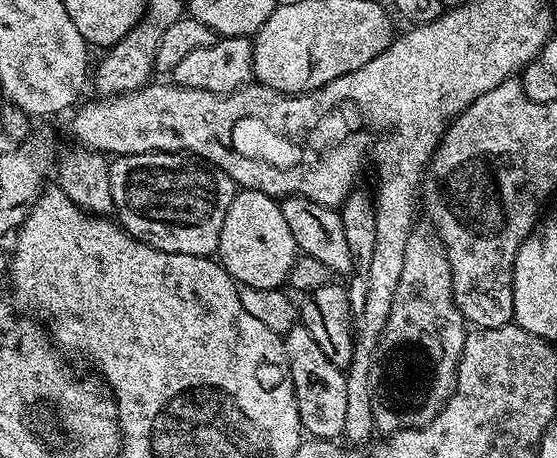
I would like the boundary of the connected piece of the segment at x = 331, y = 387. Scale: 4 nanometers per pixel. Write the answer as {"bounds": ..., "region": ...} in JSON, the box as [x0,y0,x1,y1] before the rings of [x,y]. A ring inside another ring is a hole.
{"bounds":[283,327,347,440],"region":[[[292,327],[283,338],[302,428],[314,439],[340,440],[347,425],[345,371],[327,361],[323,349],[319,349],[315,337],[305,327]]]}

